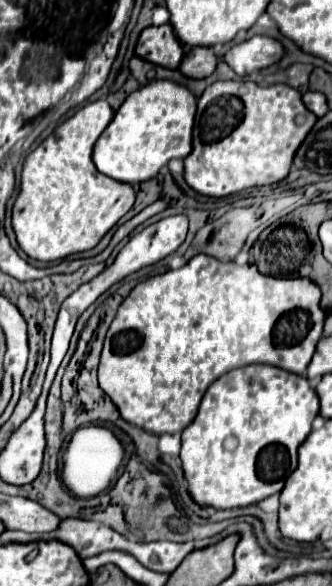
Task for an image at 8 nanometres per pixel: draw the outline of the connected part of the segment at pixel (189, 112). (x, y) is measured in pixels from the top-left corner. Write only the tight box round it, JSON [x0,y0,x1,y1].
[92,81,196,183]

